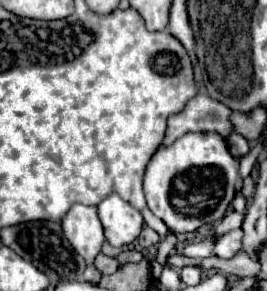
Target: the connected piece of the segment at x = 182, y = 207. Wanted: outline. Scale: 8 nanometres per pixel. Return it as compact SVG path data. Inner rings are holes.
M189 132L169 146L161 146L145 172L145 198L149 210L175 234L189 234L205 224L217 224L241 190L239 160L227 150L225 140L211 132Z

